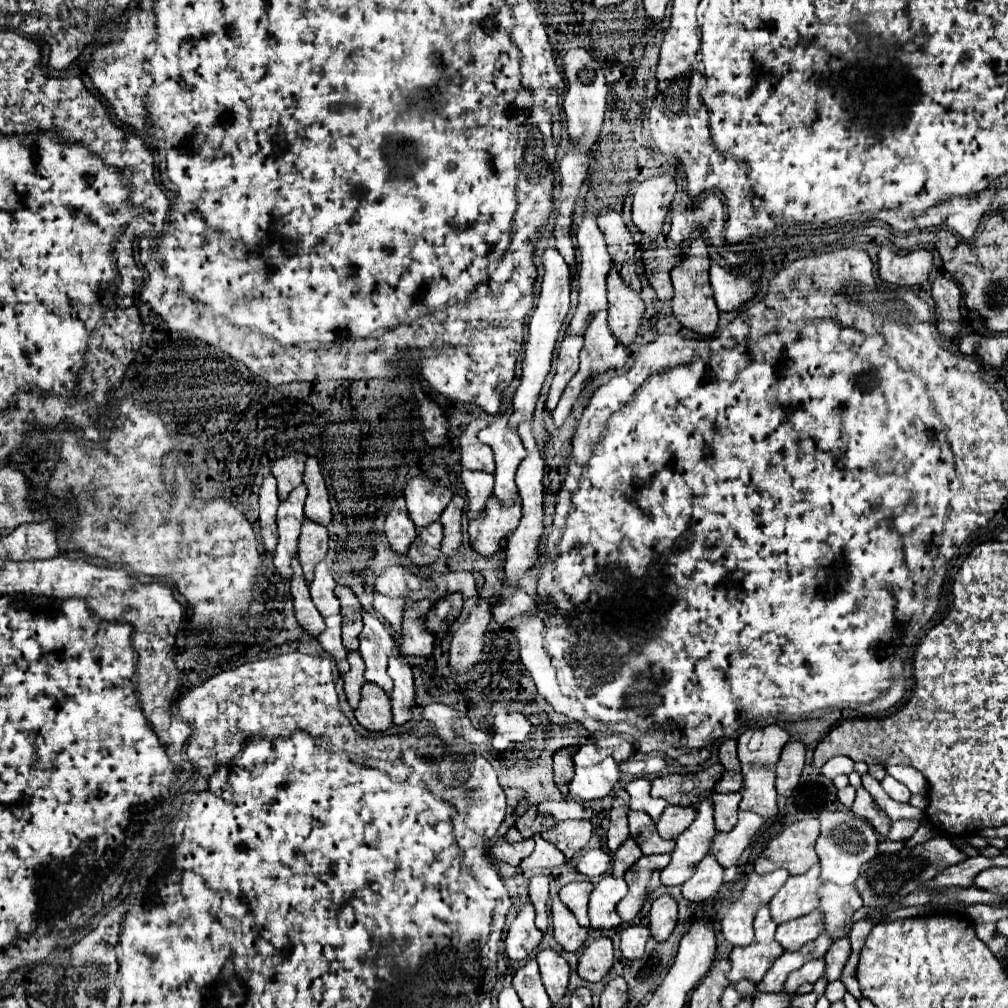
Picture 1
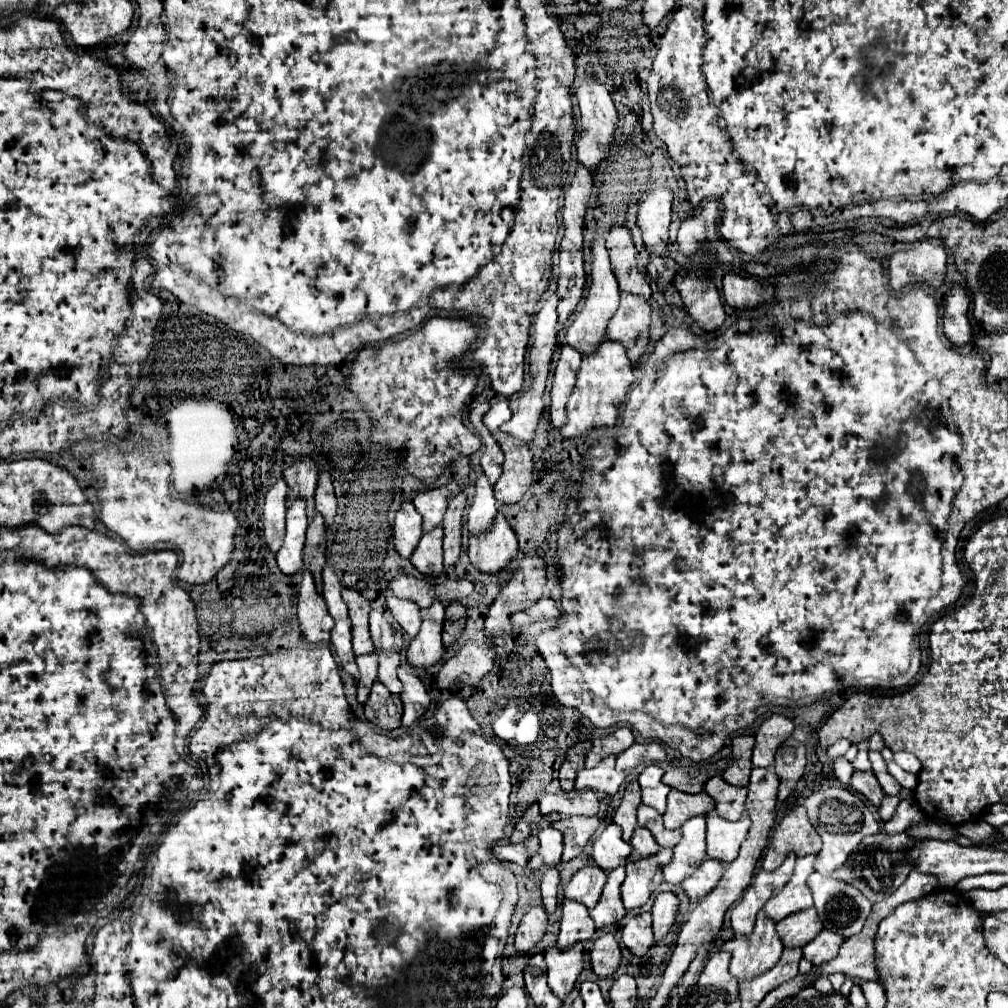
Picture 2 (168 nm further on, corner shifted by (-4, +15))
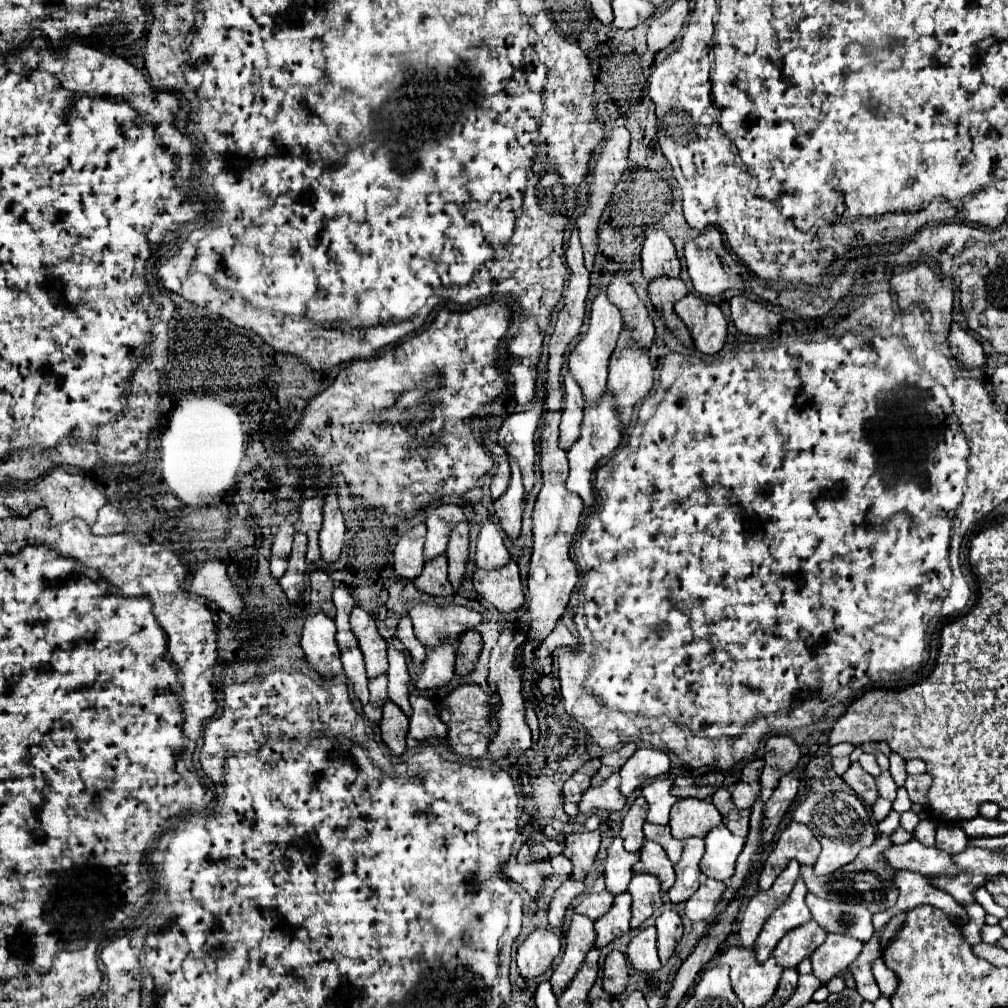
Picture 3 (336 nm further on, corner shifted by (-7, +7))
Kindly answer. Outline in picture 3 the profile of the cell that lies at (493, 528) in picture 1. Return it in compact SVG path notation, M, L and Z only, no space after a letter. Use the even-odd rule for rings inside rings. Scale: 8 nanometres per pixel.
M513 559L497 569L477 567L473 573L473 585L477 593L485 597L491 605L495 605L501 613L511 613L519 609L525 601L521 591L519 567Z

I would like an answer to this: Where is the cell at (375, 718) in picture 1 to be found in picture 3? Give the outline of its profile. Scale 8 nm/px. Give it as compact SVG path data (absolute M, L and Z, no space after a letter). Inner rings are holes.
M385 701L383 705L383 719L379 723L381 739L391 749L393 755L401 755L405 751L405 737L409 729L409 719L403 715L403 711L391 703Z

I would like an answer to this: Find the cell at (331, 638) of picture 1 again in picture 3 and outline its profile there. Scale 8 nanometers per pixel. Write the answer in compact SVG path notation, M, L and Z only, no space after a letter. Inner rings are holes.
M351 647L341 651L341 663L345 675L353 683L353 691L359 697L359 701L365 705L369 701L369 691L367 691L367 675L365 675L365 665L363 665L363 655L359 647Z

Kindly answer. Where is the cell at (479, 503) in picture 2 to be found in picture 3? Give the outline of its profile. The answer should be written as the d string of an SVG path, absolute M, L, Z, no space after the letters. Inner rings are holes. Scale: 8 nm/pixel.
M487 521L481 525L477 535L477 551L475 551L475 563L479 567L499 567L509 561L509 551L505 547L503 535L497 529L495 521Z

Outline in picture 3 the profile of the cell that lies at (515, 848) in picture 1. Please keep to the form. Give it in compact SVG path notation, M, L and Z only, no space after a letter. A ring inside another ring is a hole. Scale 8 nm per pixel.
M511 857L511 859L503 865L503 873L505 873L509 879L521 883L531 897L537 897L543 879L551 875L551 863L549 863L549 861L519 863L515 857Z

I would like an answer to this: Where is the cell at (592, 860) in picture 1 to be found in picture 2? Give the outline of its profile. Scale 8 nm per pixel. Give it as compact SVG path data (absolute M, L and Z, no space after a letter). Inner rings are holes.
M610 823L596 839L594 839L594 861L600 869L612 871L626 863L626 857L632 853L630 843L622 839L622 829L616 823Z

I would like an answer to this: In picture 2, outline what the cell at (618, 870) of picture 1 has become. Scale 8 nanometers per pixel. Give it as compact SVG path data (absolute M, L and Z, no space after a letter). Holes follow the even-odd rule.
M642 827L634 831L634 837L632 837L630 845L634 849L632 855L628 857L630 861L638 861L638 859L644 859L644 857L652 857L652 853L658 853L660 851L660 845L652 837L652 833L648 829L642 829Z

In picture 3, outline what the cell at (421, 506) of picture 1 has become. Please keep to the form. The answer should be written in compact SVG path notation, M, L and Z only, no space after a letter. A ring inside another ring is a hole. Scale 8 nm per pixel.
M455 503L431 505L425 509L425 523L427 523L427 537L425 537L425 557L437 557L447 549L447 537L451 525L463 519L463 509Z

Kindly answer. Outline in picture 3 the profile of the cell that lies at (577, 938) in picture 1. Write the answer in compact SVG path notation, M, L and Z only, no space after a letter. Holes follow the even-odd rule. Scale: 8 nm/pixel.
M573 915L571 927L567 931L565 953L561 957L561 963L555 967L551 975L551 987L557 995L561 995L561 991L567 987L571 977L577 973L585 955L595 945L595 937L597 933L593 929L593 921L583 915Z

